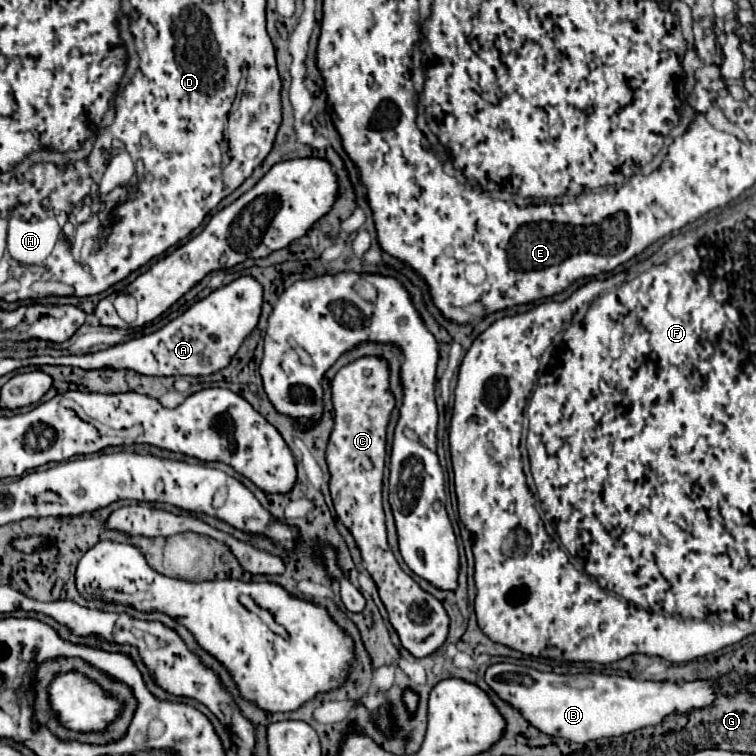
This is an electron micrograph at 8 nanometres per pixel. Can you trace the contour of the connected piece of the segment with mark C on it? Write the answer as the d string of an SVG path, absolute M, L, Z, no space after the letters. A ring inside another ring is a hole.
M362 357L342 367L332 379L332 403L334 427L326 449L326 463L336 515L352 533L362 555L362 567L372 575L378 595L388 611L388 619L404 649L408 649L414 657L426 657L446 641L448 613L434 595L426 593L410 575L402 571L388 545L382 486L386 425L394 409L394 397L388 391L386 361L378 357Z

